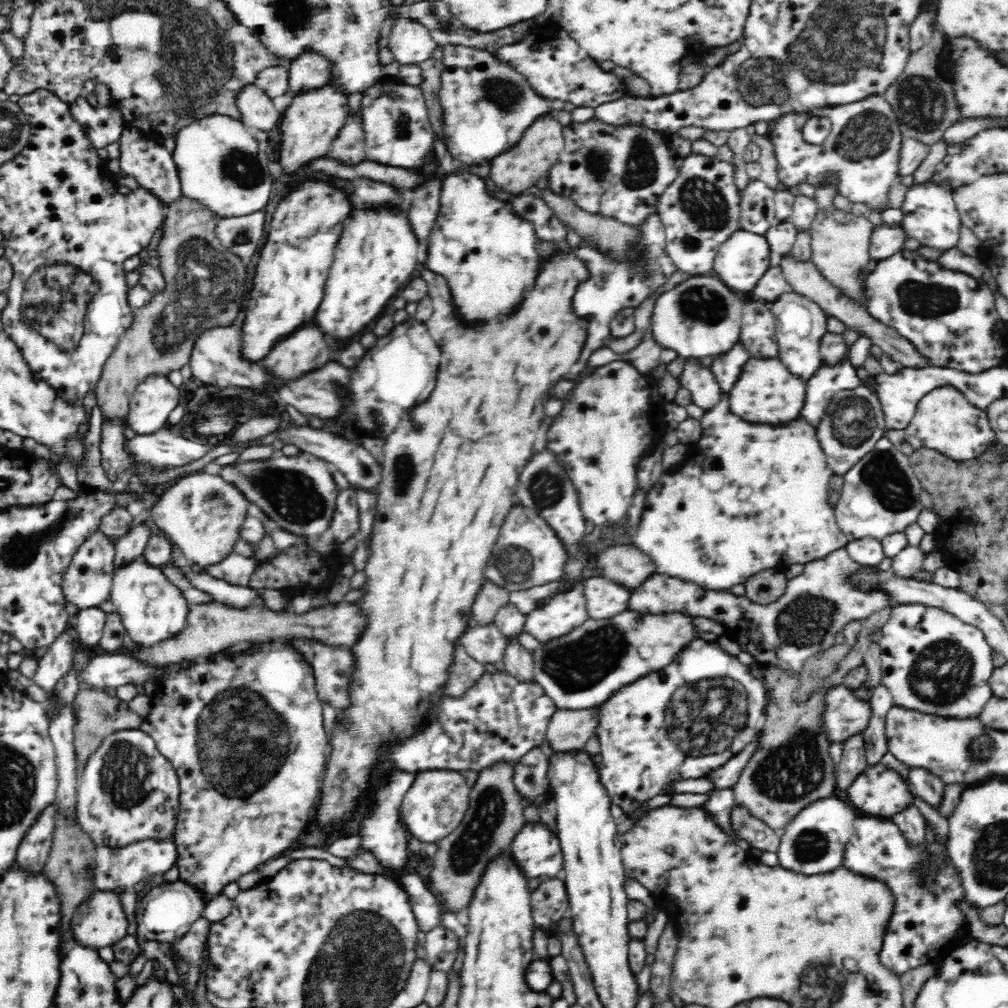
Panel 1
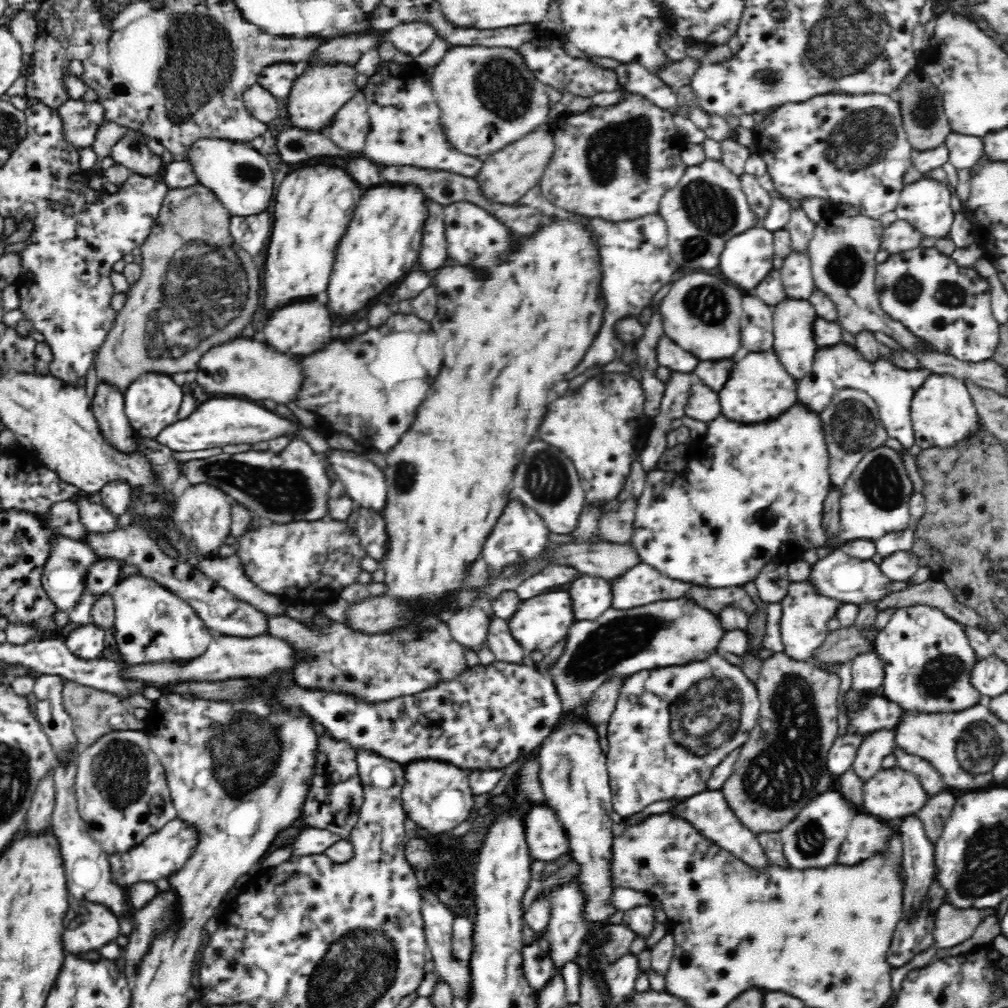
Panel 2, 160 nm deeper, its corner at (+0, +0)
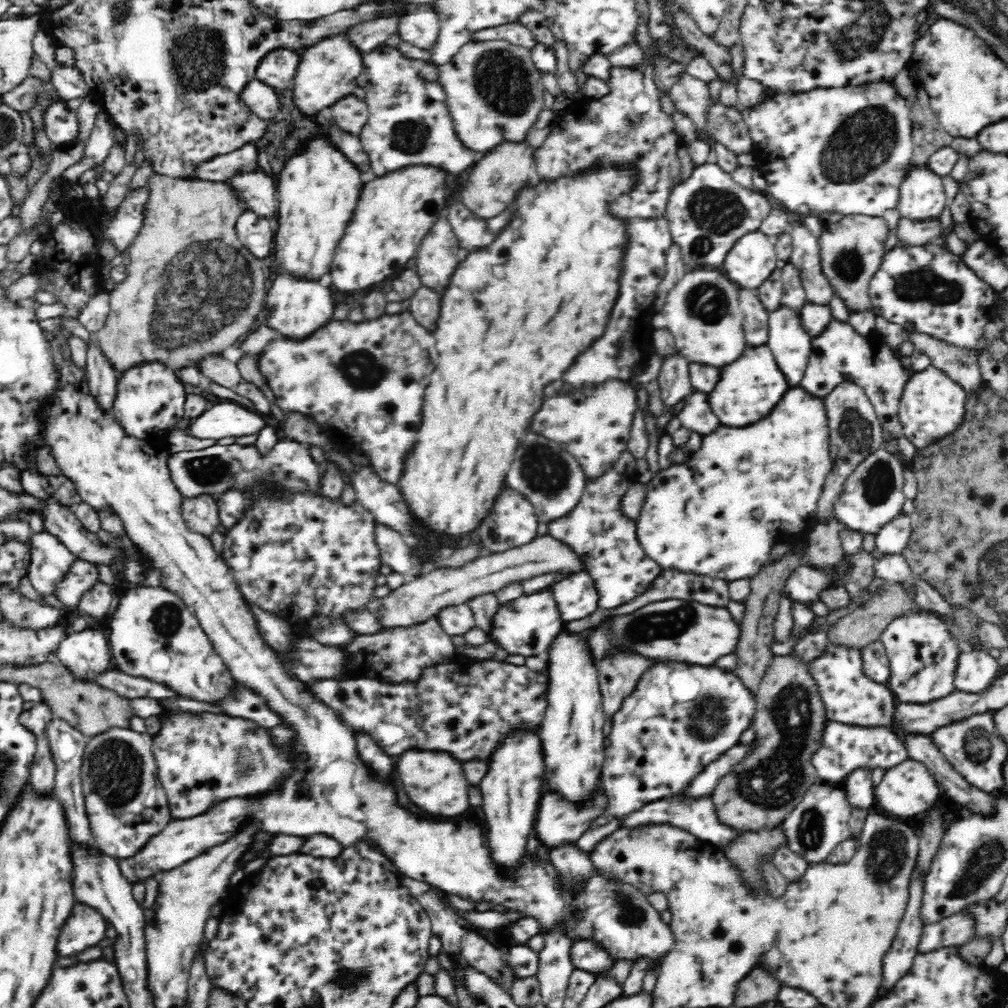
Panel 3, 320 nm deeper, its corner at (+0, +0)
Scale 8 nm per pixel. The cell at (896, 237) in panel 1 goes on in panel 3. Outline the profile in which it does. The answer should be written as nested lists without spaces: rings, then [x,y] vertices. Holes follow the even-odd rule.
[[[901,218],[896,228],[896,238],[902,246],[924,246],[932,239],[941,238],[940,221],[914,221]]]

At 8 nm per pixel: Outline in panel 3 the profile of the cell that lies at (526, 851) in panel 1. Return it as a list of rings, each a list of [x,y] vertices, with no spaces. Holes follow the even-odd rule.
[[[600,788],[596,800],[588,807],[578,807],[578,805],[566,803],[555,792],[544,791],[539,800],[533,828],[536,838],[539,841],[540,849],[549,852],[566,846],[566,844],[576,843],[584,832],[590,828],[593,820],[606,814],[606,804],[608,804],[608,801],[605,800],[603,788]]]

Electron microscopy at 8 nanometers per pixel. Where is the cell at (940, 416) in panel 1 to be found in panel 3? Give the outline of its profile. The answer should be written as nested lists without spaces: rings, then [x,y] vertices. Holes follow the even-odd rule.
[[[928,366],[922,372],[914,372],[906,382],[898,419],[902,421],[904,435],[916,448],[930,447],[936,441],[953,433],[966,418],[967,393],[943,370]]]

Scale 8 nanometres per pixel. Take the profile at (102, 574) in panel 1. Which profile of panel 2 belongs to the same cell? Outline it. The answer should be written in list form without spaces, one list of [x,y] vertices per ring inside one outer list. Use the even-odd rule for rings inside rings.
[[[60,536],[56,545],[52,547],[51,558],[47,562],[46,574],[43,576],[44,589],[56,606],[68,612],[80,604],[80,598],[86,594],[86,576],[88,570],[100,560],[98,551],[88,541],[75,540]]]

